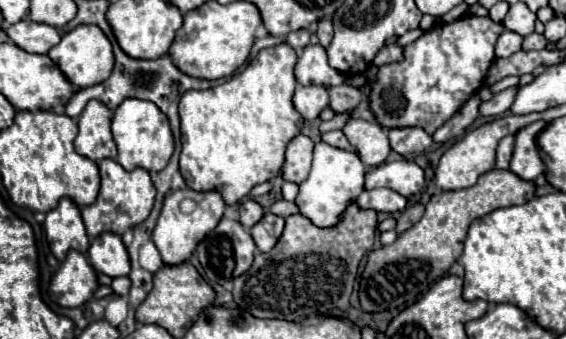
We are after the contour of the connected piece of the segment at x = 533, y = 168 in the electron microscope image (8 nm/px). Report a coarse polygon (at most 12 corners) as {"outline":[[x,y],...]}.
{"outline":[[534,121],[516,135],[510,171],[524,181],[544,173],[536,135],[546,121]]}

